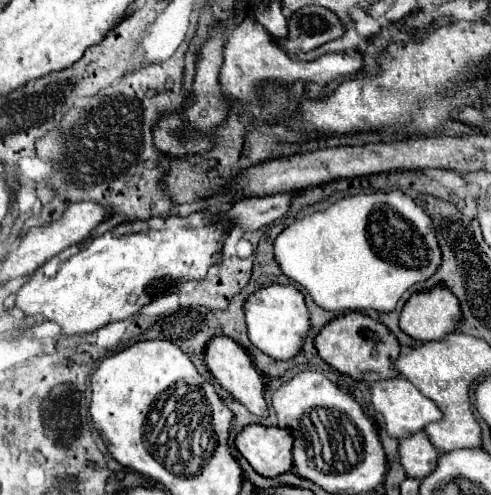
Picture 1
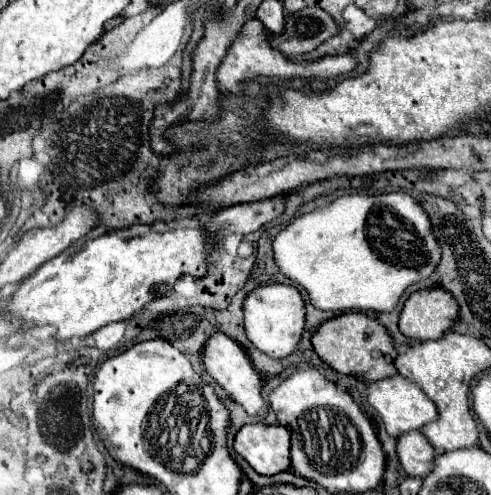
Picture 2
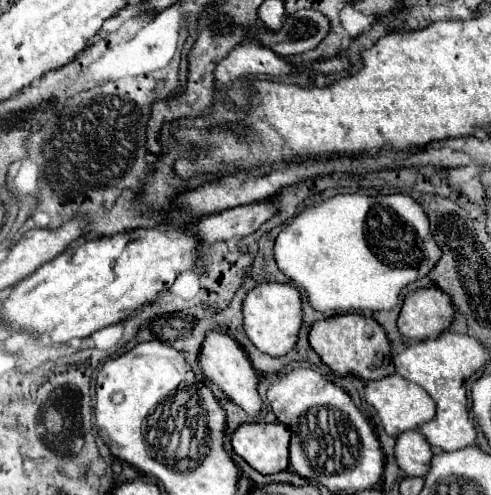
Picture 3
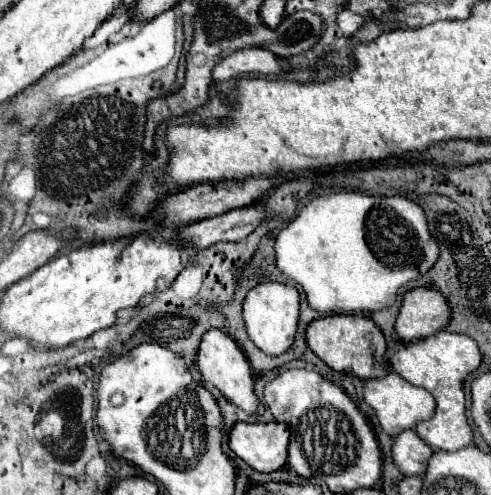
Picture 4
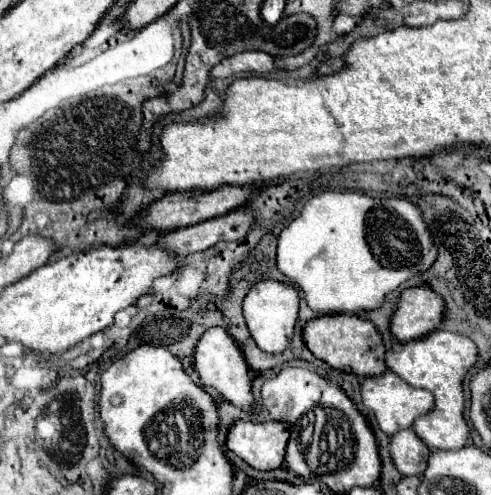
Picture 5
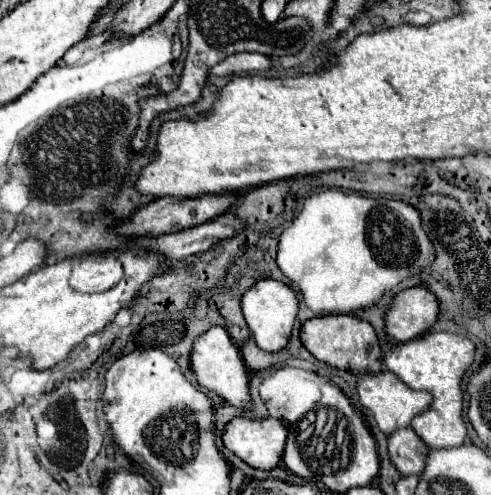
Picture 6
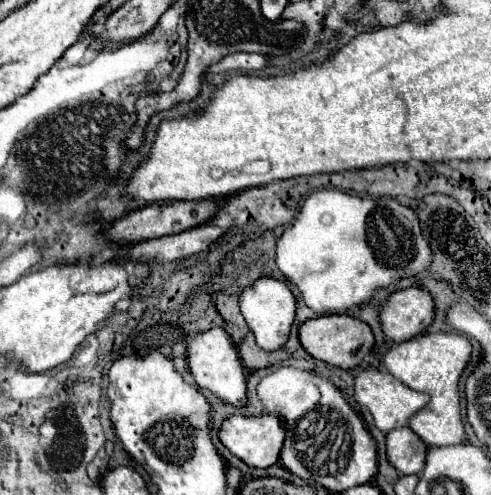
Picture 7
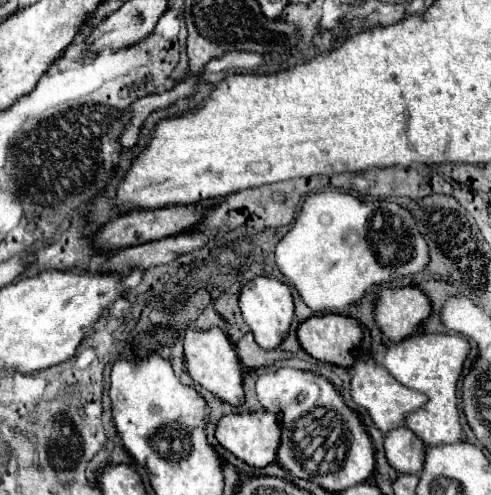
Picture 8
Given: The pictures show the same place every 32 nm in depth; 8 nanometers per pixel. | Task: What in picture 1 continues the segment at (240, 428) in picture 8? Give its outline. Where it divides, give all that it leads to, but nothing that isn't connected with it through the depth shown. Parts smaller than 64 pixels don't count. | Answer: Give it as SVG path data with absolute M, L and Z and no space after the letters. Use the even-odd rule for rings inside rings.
M244 426L236 438L238 452L262 476L278 476L292 470L292 434L280 426Z

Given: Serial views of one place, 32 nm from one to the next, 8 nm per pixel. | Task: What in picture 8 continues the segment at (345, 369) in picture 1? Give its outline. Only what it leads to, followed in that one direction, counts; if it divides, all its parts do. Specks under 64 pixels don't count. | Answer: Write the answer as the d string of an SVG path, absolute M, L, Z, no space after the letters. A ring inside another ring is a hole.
M322 314L322 316L312 316L312 318L304 320L298 326L298 340L300 340L300 346L304 348L304 352L308 352L312 358L342 366L342 368L350 368L354 364L354 358L352 358L354 350L358 350L360 346L362 346L362 350L366 350L370 344L368 330L364 326L360 326L360 322L356 318L342 316L342 314Z

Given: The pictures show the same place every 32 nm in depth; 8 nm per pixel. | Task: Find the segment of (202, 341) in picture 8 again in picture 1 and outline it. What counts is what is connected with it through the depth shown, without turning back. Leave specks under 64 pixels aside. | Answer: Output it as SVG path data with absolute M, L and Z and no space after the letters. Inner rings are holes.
M218 334L214 336L208 344L206 344L206 350L204 350L204 358L206 358L206 368L208 372L218 380L218 384L228 390L232 394L234 400L242 402L248 412L256 414L256 416L262 416L266 418L268 416L268 406L266 406L266 400L262 396L262 390L264 390L264 376L258 372L258 368L254 366L252 358L248 356L248 352L238 344L234 342L232 338L224 336L224 334Z

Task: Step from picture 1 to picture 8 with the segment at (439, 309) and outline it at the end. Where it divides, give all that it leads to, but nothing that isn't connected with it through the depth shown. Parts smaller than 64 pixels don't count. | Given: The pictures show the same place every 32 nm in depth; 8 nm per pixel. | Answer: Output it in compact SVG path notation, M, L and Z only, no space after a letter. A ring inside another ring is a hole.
M416 286L384 288L376 294L374 322L378 330L392 342L404 340L426 322L430 312L428 296Z

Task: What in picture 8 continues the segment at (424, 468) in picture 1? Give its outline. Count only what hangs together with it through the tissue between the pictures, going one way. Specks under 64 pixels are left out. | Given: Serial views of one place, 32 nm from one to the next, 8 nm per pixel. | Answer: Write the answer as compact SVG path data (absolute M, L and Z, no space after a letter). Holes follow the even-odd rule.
M400 426L386 434L384 438L384 452L392 468L400 474L414 472L418 474L422 470L424 462L424 444L420 438L416 438L408 428Z

